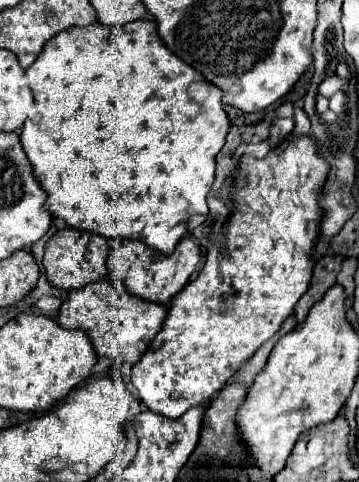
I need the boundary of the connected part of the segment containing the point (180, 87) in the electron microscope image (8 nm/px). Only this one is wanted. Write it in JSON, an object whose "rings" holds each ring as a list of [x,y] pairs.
{"rings":[[[142,19],[136,23],[124,25],[124,27],[106,27],[106,25],[94,23],[84,29],[74,27],[70,31],[58,33],[54,39],[50,39],[46,43],[46,47],[42,49],[38,59],[26,69],[26,79],[28,79],[32,93],[34,93],[34,99],[36,99],[38,117],[26,119],[22,133],[20,133],[20,141],[24,145],[28,161],[32,163],[34,179],[48,195],[44,209],[50,211],[52,217],[66,221],[66,225],[72,229],[98,233],[102,237],[122,237],[122,239],[134,239],[134,241],[138,239],[146,245],[150,245],[152,249],[158,249],[162,255],[170,255],[174,251],[176,243],[188,233],[188,229],[186,229],[188,217],[192,213],[208,213],[206,197],[208,197],[210,187],[214,183],[214,165],[216,165],[214,157],[222,149],[226,133],[230,129],[228,115],[226,115],[224,105],[220,101],[222,93],[216,87],[212,87],[210,97],[202,105],[194,103],[186,91],[188,91],[190,83],[202,81],[202,75],[196,73],[196,69],[192,69],[184,61],[180,61],[174,53],[170,53],[170,49],[160,41],[154,21],[142,21]]]}

